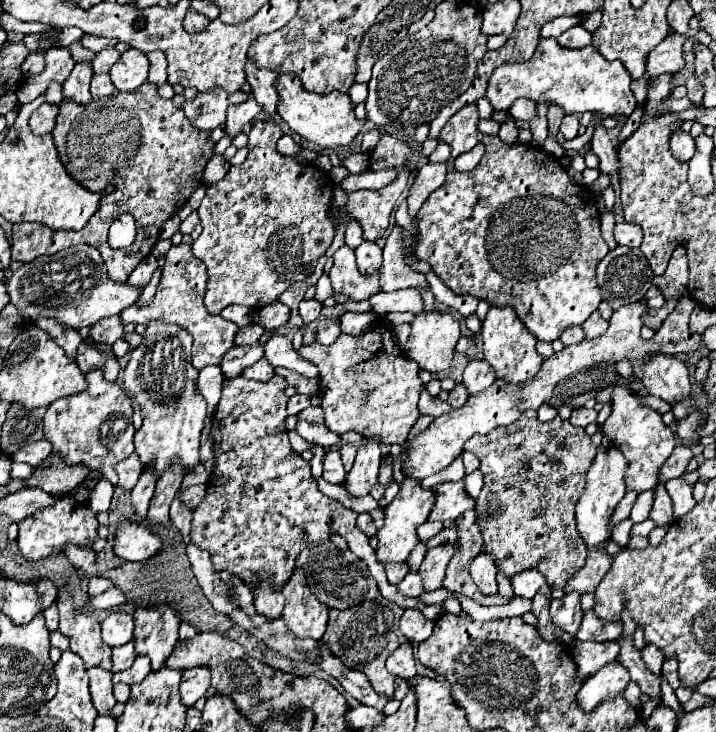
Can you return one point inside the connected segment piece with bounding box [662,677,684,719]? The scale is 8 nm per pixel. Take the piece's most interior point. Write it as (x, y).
(668, 698)

